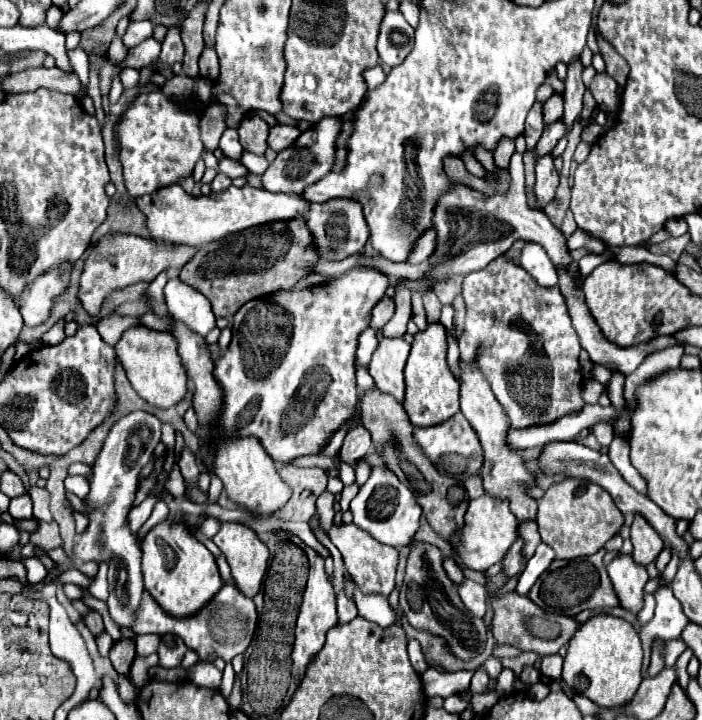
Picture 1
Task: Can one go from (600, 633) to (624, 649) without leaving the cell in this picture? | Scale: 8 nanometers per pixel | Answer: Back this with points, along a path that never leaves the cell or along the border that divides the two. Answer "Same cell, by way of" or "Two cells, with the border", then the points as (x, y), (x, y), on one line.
Same cell, by way of (612, 637)

